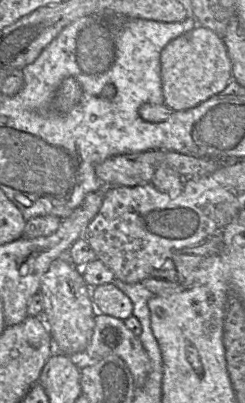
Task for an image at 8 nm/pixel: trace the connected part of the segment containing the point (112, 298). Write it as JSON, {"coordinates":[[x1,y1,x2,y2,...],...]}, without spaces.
{"coordinates":[[112,283,92,288,91,298,102,314,116,317,123,321,133,315,131,299]]}

